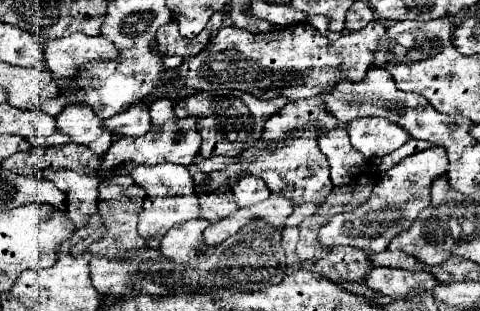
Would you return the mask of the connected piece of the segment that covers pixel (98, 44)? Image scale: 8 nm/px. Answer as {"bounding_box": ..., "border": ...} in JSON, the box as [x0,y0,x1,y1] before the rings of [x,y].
{"bounding_box":[44,32,118,78],"border":[[[82,32],[44,40],[46,68],[58,78],[72,78],[80,64],[88,60],[116,58],[118,50],[102,36],[88,36]]]}

